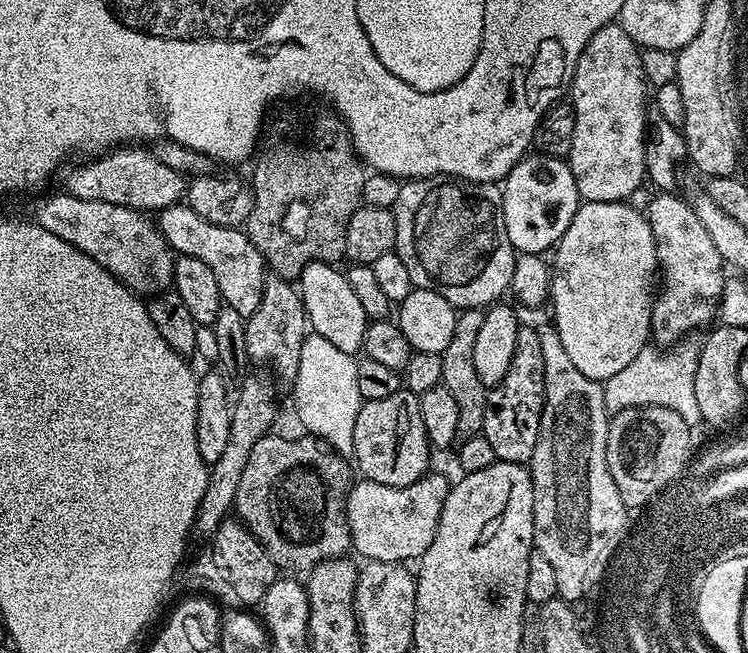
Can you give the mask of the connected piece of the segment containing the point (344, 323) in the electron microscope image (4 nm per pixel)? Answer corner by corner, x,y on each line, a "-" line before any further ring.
315,260
304,268
298,278
300,296
304,299
304,309
313,333
326,338
346,354
355,357
363,349
364,335
370,323
366,310
362,310
362,302
358,302
354,294
354,286
350,286
347,275
339,272
339,267
331,263

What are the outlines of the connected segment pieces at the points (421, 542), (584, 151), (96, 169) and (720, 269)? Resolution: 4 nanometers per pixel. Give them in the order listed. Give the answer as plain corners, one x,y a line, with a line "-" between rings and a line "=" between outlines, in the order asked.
434,472
408,487
386,486
363,478
353,483
344,503
353,551
361,552
365,561
378,564
419,561
433,541
449,487
449,480
=
609,22
606,26
599,28
597,32
590,38
590,42
586,46
586,50
582,50
582,58
578,58
578,66
576,73
572,79
570,89
570,103
576,121
574,122
574,142
572,143
572,154
570,157
570,167
574,174
574,182
576,183
576,194
581,201
593,204
594,202
624,202
632,196
640,188
640,183
646,180
646,112
644,116
644,88
646,89
646,81
642,74
642,66
640,65
641,49
632,41
630,34
626,34
626,30
622,30
619,23
=
121,146
101,155
95,162
88,162
69,178
67,191
78,198
114,202
114,206
126,206
145,214
159,214
165,208
173,208
185,199
185,177
170,170
170,166
162,166
162,162
144,148
147,147
=
672,190
661,191
656,194
660,196
654,197
646,207
648,225
654,234
658,272
662,280
664,276
664,289
661,292
659,289
652,305
650,333
651,339
660,346
672,346
683,341
691,328
707,329
717,319
726,283
726,265
718,250
714,250
714,242
710,242
706,226
698,222
698,216
685,197
683,200
676,194

